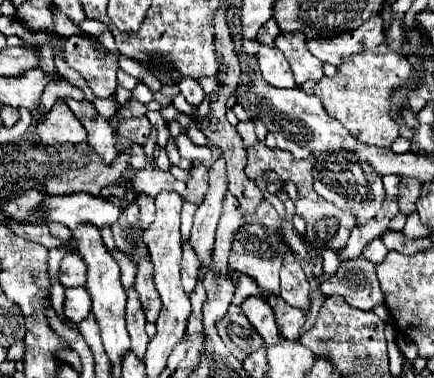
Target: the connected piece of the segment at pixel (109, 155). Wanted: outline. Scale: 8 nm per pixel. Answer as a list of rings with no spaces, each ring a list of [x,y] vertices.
[[[66,99],[66,105],[72,109],[72,113],[84,125],[84,129],[88,133],[86,143],[102,157],[104,165],[110,165],[116,159],[116,149],[114,149],[114,133],[116,133],[116,129],[114,129],[114,123],[100,117],[90,101]]]

